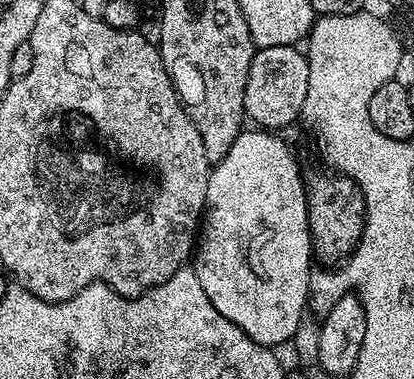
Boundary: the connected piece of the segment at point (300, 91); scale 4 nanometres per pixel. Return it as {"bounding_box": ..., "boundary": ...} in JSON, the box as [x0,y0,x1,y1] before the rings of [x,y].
{"bounding_box":[244,46,309,131],"boundary":[[[298,46],[260,47],[249,65],[249,81],[245,81],[244,116],[259,127],[275,131],[298,120],[309,93],[307,56]]]}

